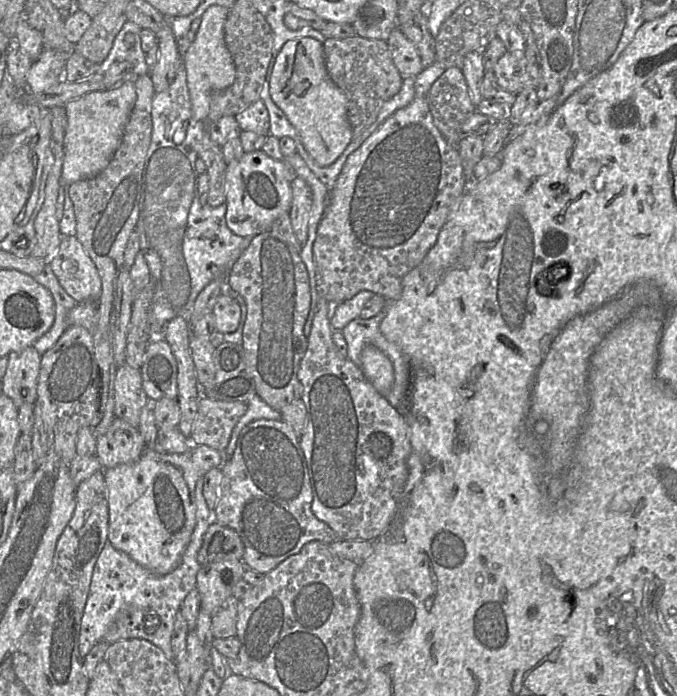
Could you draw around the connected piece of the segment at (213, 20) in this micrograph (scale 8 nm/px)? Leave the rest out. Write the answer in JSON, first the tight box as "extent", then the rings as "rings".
{"extent":[184,5,236,121],"rings":[[[219,5],[208,7],[201,16],[195,40],[184,56],[191,111],[197,121],[205,121],[208,117],[213,92],[231,86],[236,79],[235,64],[225,43],[225,23],[228,14],[229,9],[226,7]]]}

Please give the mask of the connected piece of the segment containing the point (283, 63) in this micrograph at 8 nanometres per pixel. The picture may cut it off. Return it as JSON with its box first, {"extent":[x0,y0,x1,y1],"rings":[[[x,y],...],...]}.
{"extent":[269,37,352,166],"rings":[[[305,37],[285,43],[275,60],[269,93],[319,166],[329,166],[340,157],[352,139],[352,128],[347,117],[346,96],[327,72],[321,42]]]}

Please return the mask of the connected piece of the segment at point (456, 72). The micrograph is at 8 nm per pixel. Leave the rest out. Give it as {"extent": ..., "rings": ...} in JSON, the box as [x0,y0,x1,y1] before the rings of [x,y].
{"extent":[426,67,476,146],"rings":[[[450,67],[432,84],[426,95],[434,124],[454,146],[464,136],[462,123],[476,111],[460,68]]]}

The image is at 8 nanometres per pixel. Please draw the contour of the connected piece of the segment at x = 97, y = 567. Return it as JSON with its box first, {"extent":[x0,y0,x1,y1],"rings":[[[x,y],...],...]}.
{"extent":[79,479,214,661],"rings":[[[198,479],[195,489],[195,529],[179,565],[170,573],[161,576],[153,574],[125,553],[115,549],[109,541],[104,545],[93,568],[81,619],[79,653],[82,658],[98,642],[113,643],[139,638],[151,642],[160,648],[169,660],[175,661],[171,647],[175,617],[186,595],[196,588],[197,573],[202,566],[197,560],[197,554],[203,543],[205,529],[214,521],[214,511],[209,510],[201,497],[201,482],[201,479]]]}

